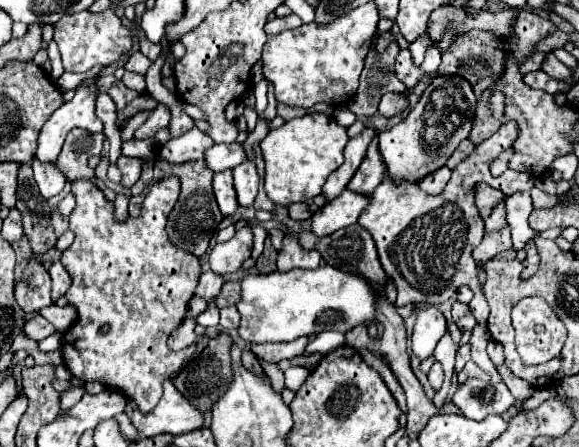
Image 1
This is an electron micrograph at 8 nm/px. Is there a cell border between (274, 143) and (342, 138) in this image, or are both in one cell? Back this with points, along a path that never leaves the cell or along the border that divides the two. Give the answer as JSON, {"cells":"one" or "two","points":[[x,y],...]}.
{"cells":"one","points":[[330,136]]}

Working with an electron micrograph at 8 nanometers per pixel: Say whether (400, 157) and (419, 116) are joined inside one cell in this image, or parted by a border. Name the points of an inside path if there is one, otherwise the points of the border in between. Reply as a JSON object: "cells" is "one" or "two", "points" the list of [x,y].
{"cells":"one","points":[[402,161]]}

